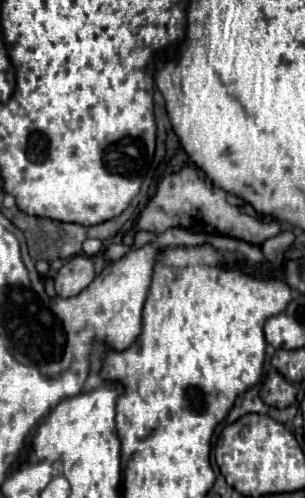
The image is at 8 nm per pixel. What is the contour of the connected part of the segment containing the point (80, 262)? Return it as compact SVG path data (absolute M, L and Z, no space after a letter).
M80 255L66 261L54 277L56 293L60 297L74 297L84 291L94 279L94 265L88 257Z

